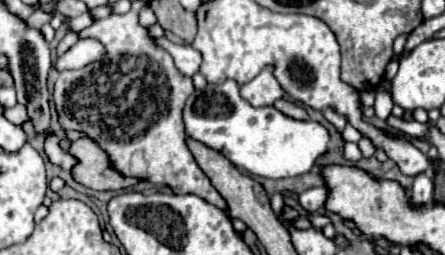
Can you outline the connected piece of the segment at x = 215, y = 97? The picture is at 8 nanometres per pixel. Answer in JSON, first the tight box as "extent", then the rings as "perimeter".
{"extent":[182,81,330,179],"perimeter":[[[226,81],[224,85],[206,85],[204,91],[192,93],[184,105],[182,121],[186,137],[216,149],[230,159],[234,167],[268,179],[308,173],[316,157],[326,153],[330,139],[328,131],[316,121],[296,121],[274,107],[252,107],[240,97],[234,81]]]}

